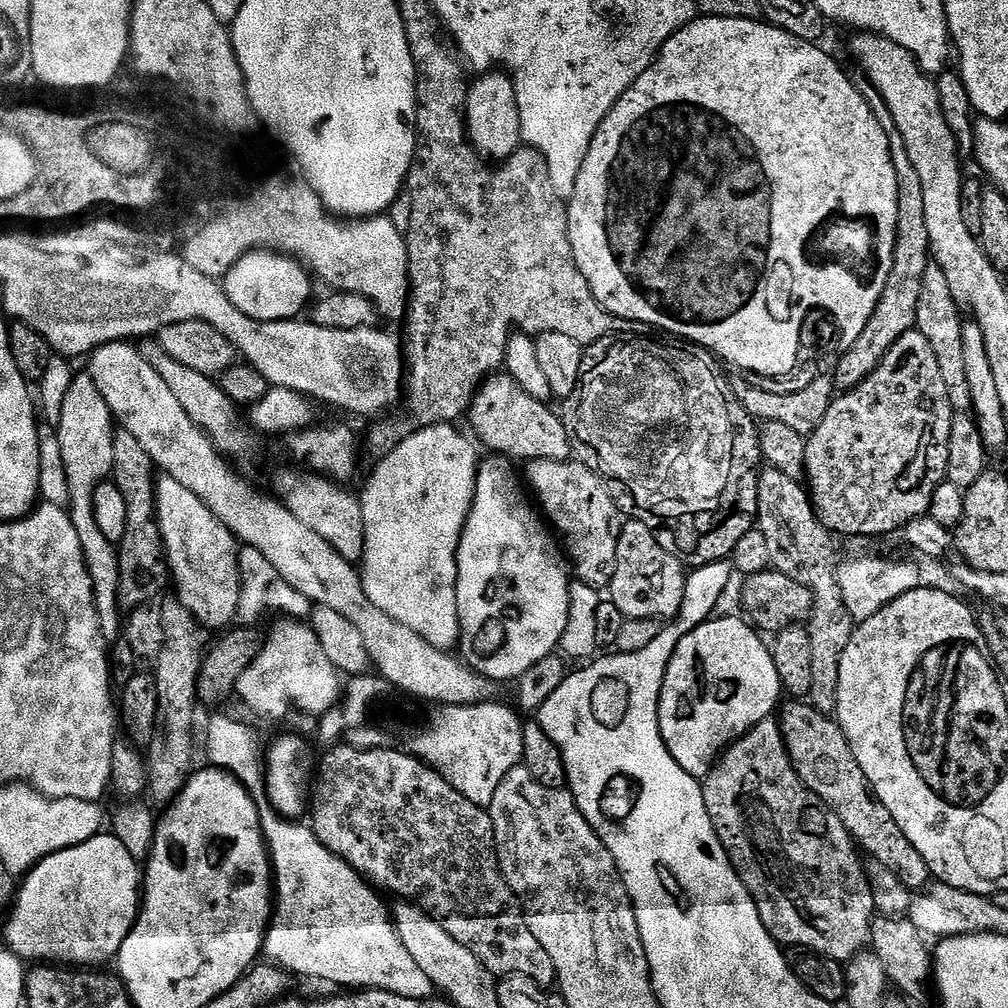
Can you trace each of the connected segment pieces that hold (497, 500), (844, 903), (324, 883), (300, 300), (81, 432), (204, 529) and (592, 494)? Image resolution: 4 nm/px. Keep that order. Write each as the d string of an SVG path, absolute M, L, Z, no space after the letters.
M507 455L485 456L485 460L483 457L478 464L476 493L456 555L460 623L458 652L463 663L487 680L515 682L522 674L526 674L526 670L530 670L530 666L534 666L534 662L542 662L542 658L553 655L559 649L560 638L566 630L570 614L572 584L569 569L563 568L566 560L561 545L550 531L545 517L530 503L529 493L521 477L512 469L513 461Z
M769 718L754 725L747 734L740 737L738 747L740 747L740 752L736 749L736 746L729 747L720 759L713 764L711 772L702 780L706 814L710 814L710 822L722 842L738 878L754 898L754 902L758 906L758 914L762 918L768 933L776 939L777 944L781 946L793 944L791 946L793 949L817 952L819 956L827 956L828 959L837 962L851 960L852 957L869 947L872 921L874 913L877 911L876 899L864 873L864 860L858 851L856 842L846 830L846 826L842 826L838 814L834 814L834 810L830 810L830 806L826 806L826 802L822 802L822 798L818 798L818 794L814 794L814 790L807 788L802 782L802 778L798 778L784 745L784 735L780 732L780 725L775 719Z
M270 806L260 808L260 826L264 829L274 873L274 911L264 937L263 955L297 977L309 976L312 980L345 984L348 990L378 988L381 992L393 992L415 1000L429 999L434 992L430 978L418 970L414 958L410 958L410 950L402 946L389 909L388 912L384 909L383 902L375 896L377 893L369 887L365 877L352 869L343 858L322 846L311 827L304 825L303 828L302 825L284 819Z
M253 250L244 254L222 280L224 292L242 314L262 322L291 320L301 315L312 292L313 281L304 264L287 254L269 250Z
M76 374L62 402L61 420L55 425L56 437L62 446L62 462L66 465L66 482L70 482L70 498L66 505L68 516L78 530L78 542L82 542L82 554L92 579L94 602L98 610L98 622L105 641L115 642L122 636L120 624L120 554L117 545L102 534L94 514L94 494L98 485L112 475L114 466L114 417L106 398L92 381L91 375Z
M167 474L156 481L156 517L160 523L160 533L164 539L164 555L170 573L171 583L176 583L175 595L180 604L186 606L205 629L224 630L237 619L239 590L238 583L238 544L232 531L204 505L182 482Z
M572 458L566 461L529 460L525 467L528 469L522 472L522 476L547 523L562 540L564 535L562 548L574 569L575 579L591 588L604 590L614 578L622 515L607 486L586 465L575 462Z

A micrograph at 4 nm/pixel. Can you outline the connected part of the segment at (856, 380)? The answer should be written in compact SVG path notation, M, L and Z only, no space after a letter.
M871 86L863 89L864 101L878 118L882 130L888 135L888 145L892 151L894 170L898 178L898 222L896 223L896 245L894 258L890 266L890 278L886 278L886 286L882 290L882 298L878 298L874 314L870 314L870 322L866 322L866 330L858 334L854 346L846 350L844 355L835 361L836 384L840 390L851 390L859 386L863 380L886 358L890 346L898 342L916 326L918 314L918 294L922 294L922 278L930 267L932 247L926 230L926 206L922 199L922 182L918 182L918 172L914 170L914 162L904 149L904 143L896 133L894 118L886 106L886 102L878 94L878 90Z

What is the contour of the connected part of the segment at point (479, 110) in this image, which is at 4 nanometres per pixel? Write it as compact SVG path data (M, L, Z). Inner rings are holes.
M488 70L477 76L480 77L471 81L468 90L468 138L481 156L492 162L499 162L507 156L513 156L522 146L516 85L513 84L511 75L500 70Z

